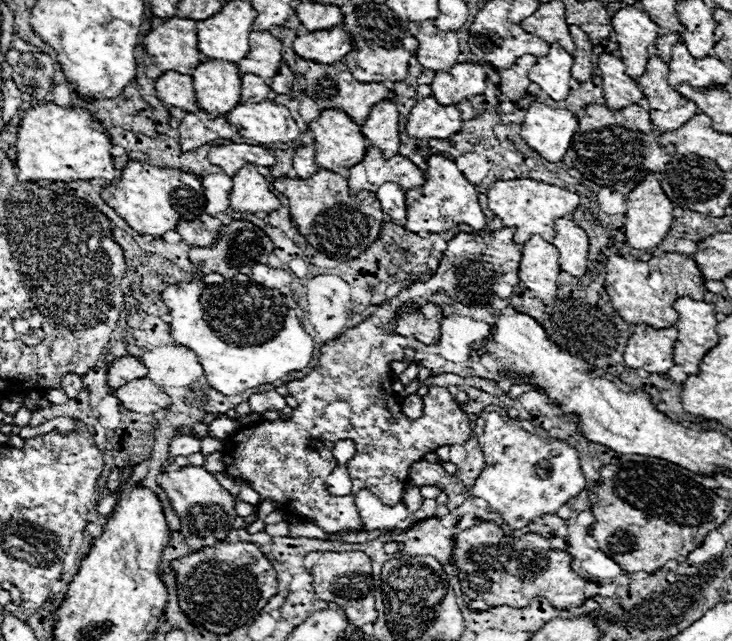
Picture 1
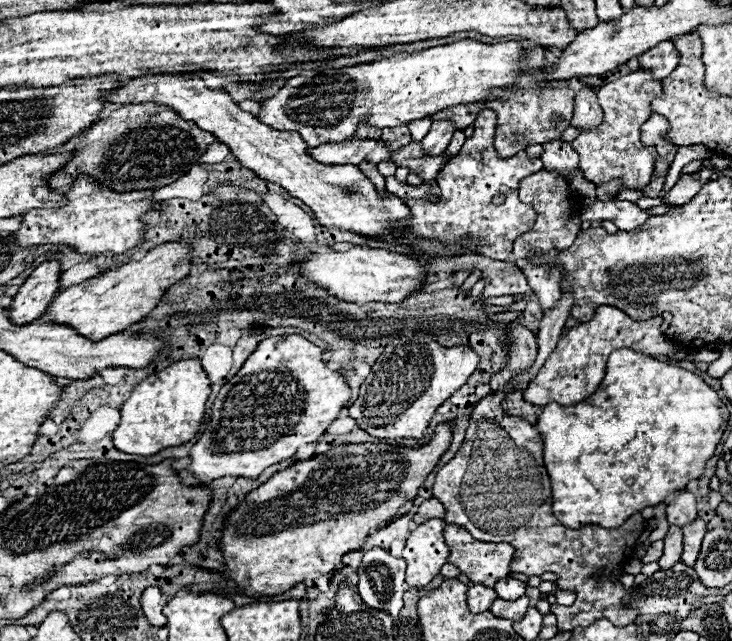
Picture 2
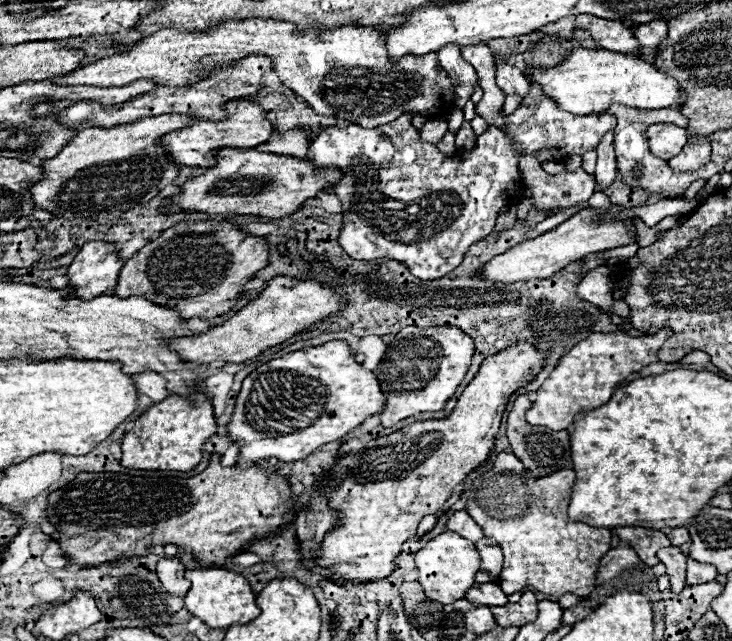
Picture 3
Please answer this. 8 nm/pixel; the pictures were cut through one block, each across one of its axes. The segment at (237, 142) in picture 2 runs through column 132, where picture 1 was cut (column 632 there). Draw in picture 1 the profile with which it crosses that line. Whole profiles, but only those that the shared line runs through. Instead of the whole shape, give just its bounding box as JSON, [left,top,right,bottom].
[598,54,644,110]

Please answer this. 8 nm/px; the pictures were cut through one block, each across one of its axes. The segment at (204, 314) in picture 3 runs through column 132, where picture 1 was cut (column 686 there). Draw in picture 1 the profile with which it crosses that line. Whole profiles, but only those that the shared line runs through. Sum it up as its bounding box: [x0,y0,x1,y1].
[606,252,710,328]

